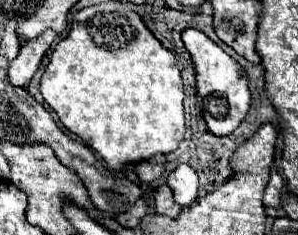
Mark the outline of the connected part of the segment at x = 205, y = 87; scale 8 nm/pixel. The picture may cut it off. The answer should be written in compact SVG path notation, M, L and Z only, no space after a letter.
M195 28L183 30L183 44L189 50L195 70L197 70L197 98L199 98L199 106L203 110L203 118L207 122L207 128L215 136L231 134L245 120L249 106L251 106L247 72L239 66L239 62L235 62L229 54L225 54L201 30L195 30Z

